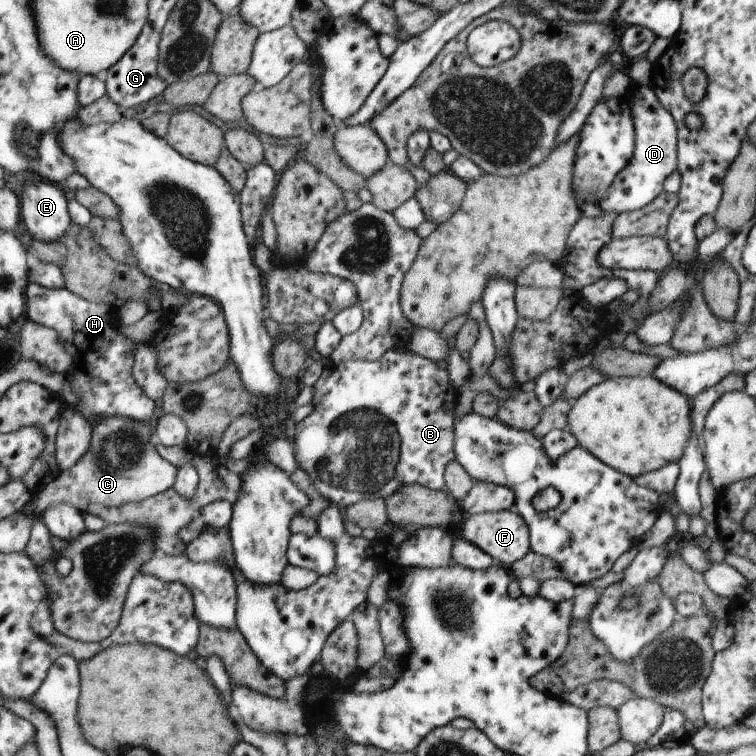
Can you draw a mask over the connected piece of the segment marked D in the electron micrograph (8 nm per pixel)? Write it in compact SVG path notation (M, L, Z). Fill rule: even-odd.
M632 82L624 92L630 105L631 118L635 128L633 156L626 167L618 172L617 178L610 184L608 195L595 203L581 201L578 205L583 217L596 217L608 212L616 215L643 208L661 191L664 178L676 168L676 128L671 115L658 103L652 85L639 85Z

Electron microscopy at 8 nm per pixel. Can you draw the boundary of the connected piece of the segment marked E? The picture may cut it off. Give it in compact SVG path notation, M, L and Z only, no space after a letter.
M38 178L23 186L22 219L33 240L62 242L75 224L67 196L55 183Z

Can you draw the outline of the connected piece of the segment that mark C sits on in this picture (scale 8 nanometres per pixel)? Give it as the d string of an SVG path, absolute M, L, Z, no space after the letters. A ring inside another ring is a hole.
M110 416L95 421L92 428L90 449L67 470L32 497L32 510L42 520L47 509L70 504L87 511L94 504L103 507L120 507L141 501L171 489L177 478L177 468L167 464L155 452L155 446L147 440L152 426L147 421L136 421L128 416Z

